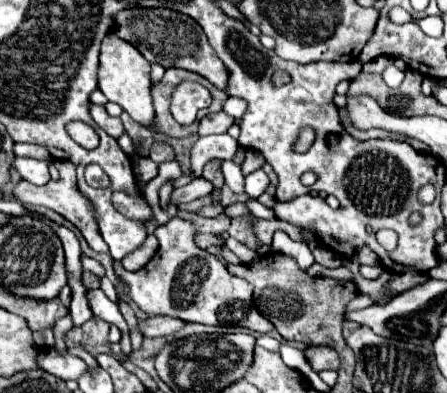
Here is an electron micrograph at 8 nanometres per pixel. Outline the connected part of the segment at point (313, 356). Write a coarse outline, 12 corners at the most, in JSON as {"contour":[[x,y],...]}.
{"contour":[[306,348],[312,370],[338,370],[340,356],[334,348]]}

